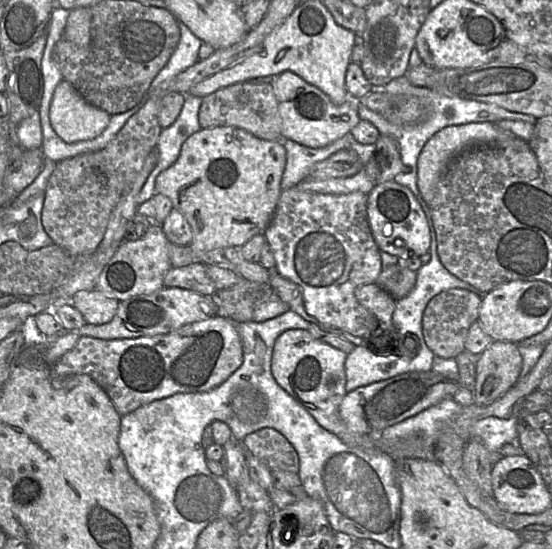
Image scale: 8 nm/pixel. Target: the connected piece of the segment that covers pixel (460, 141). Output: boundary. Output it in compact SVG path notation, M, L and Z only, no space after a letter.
M496 122L453 125L435 133L424 145L417 161L417 185L427 206L430 208L436 186L453 158L465 150L480 146L497 145L511 138L516 138L516 136L510 131L500 128Z

